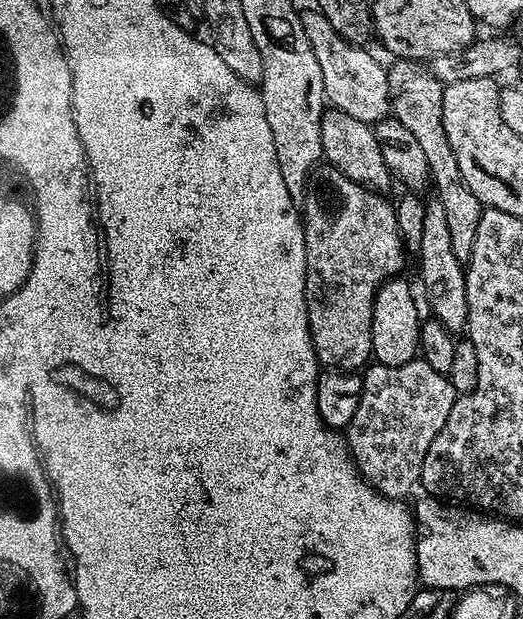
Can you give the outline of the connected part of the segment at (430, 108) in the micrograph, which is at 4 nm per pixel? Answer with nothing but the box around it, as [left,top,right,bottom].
[387,60,484,262]

